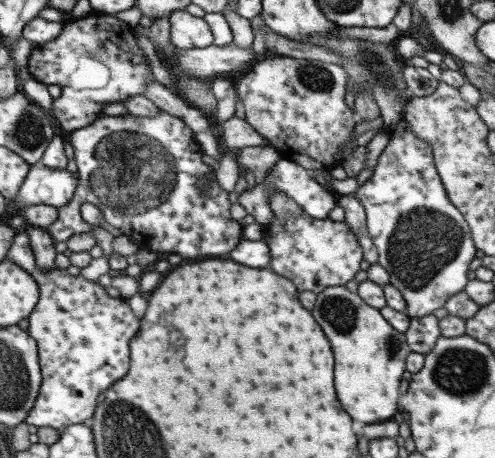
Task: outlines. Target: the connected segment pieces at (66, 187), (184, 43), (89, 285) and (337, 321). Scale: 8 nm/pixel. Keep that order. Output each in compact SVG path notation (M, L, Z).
M32 167L16 198L10 200L7 205L12 203L12 206L18 206L22 210L39 204L60 208L72 200L77 186L78 178L66 169Z
M187 10L169 14L171 44L182 50L207 47L213 44L214 35L204 17L196 17Z
M23 230L16 232L12 246L8 249L7 252L7 259L16 263L20 268L28 271L28 274L31 274L35 278L35 281L39 286L39 301L37 302L33 312L28 316L29 329L27 332L30 333L30 336L37 342L42 383L34 406L30 409L30 412L25 418L25 421L29 425L32 424L32 426L58 428L60 430L63 430L67 426L73 424L80 424L84 422L88 423L94 416L96 407L99 405L96 402L96 398L98 398L101 393L108 390L117 380L124 378L124 374L128 372L128 366L130 366L130 358L128 358L128 356L130 356L130 340L136 336L136 332L138 332L138 326L140 326L140 320L138 320L138 318L132 314L130 305L126 304L126 297L119 298L118 296L112 296L108 288L100 286L100 284L97 282L86 280L86 278L84 278L82 275L72 276L68 273L68 271L66 271L66 269L59 269L57 266L54 268L52 276L50 274L50 270L48 270L48 272L42 270L36 264L35 254L31 249L30 237L28 237L28 234L26 234Z
M345 285L319 292L312 314L332 344L336 358L334 386L344 410L356 422L364 424L392 419L399 408L406 358L412 352L405 333L398 332L377 308L364 302L358 293L346 289Z

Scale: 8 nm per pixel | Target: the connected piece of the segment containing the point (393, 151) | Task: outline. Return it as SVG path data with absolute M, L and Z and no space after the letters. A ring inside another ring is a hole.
M405 119L397 124L396 132L400 132L400 134L392 137L392 139L388 142L388 145L386 145L386 148L382 151L382 154L380 154L376 167L373 168L374 174L370 176L370 180L367 180L363 185L360 185L354 193L354 196L364 207L367 229L370 233L373 244L379 252L379 261L377 263L388 271L389 283L392 284L392 286L395 286L402 293L402 296L406 302L405 313L410 318L420 318L432 315L432 312L434 312L434 310L438 310L438 308L442 308L451 296L465 290L465 286L469 281L468 266L470 266L472 259L476 258L477 248L474 245L469 224L466 222L463 214L450 202L450 199L446 194L446 189L444 188L443 182L441 181L436 170L432 147L428 145L428 142L424 142L412 134L411 126Z

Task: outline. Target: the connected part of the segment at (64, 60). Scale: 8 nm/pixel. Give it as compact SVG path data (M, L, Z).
M114 15L86 16L82 20L66 23L63 31L54 41L34 45L27 64L28 72L42 84L59 84L61 95L53 99L49 112L54 114L56 122L66 133L72 133L81 127L88 126L103 115L103 110L109 103L122 103L131 96L143 95L146 84L155 80L152 68L135 39L135 28Z

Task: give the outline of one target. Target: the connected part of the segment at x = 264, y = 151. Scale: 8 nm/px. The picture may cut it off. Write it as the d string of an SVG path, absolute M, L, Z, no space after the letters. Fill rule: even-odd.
M270 145L245 146L237 153L239 166L245 172L251 172L257 183L266 179L280 159L278 151Z

